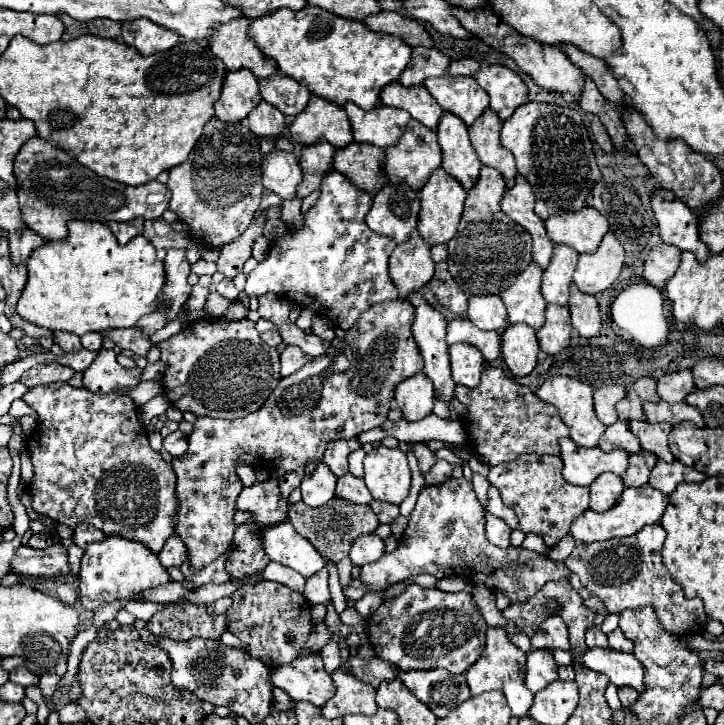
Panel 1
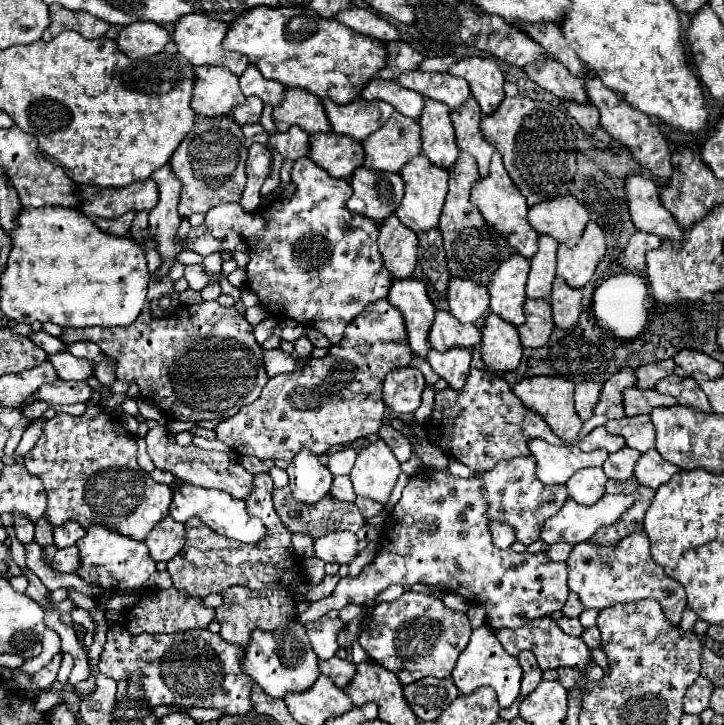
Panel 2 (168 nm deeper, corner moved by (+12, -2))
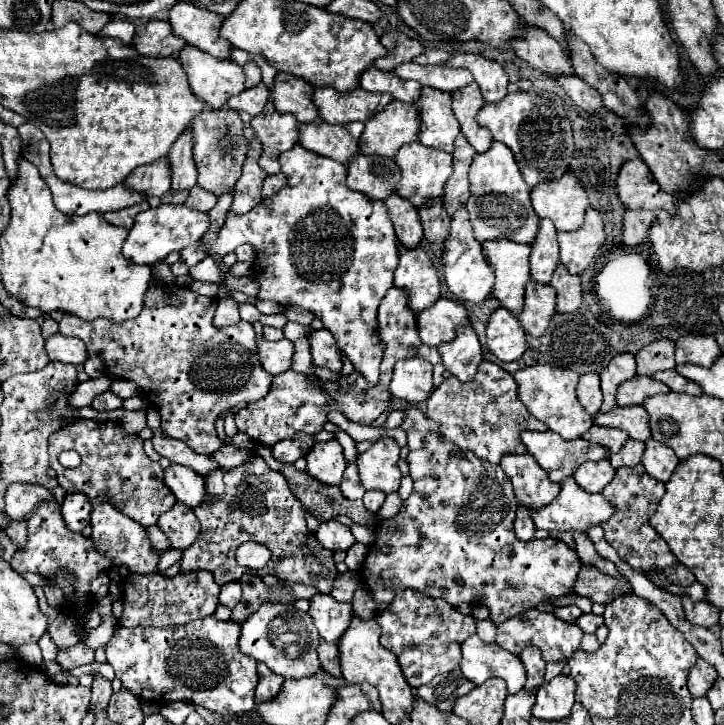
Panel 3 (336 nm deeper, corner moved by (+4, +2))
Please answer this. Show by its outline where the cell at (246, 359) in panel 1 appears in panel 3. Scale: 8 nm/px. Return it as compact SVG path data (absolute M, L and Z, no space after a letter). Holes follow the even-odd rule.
M154 281L144 293L144 307L136 319L128 319L122 323L114 323L102 317L94 321L82 321L72 313L64 313L64 317L60 319L60 333L82 339L90 357L102 357L108 375L134 381L140 387L142 397L160 411L162 429L166 435L184 441L200 455L212 455L216 449L222 447L222 439L214 439L216 417L238 403L254 403L262 399L272 385L272 375L260 367L260 361L256 357L254 327L246 321L240 321L226 329L212 327L216 305L218 303L214 299L196 295L190 287L164 285Z

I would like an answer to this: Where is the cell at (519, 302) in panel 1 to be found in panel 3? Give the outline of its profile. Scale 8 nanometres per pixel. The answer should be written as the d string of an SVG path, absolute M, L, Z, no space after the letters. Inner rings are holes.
M492 239L484 241L482 249L496 273L492 295L502 307L520 313L524 307L524 285L530 279L530 245L520 245L510 239Z

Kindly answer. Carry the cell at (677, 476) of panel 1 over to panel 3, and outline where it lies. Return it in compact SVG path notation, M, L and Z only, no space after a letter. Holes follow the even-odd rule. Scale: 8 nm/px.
M654 439L646 441L646 451L642 455L642 465L648 471L648 475L666 483L672 477L678 463L680 463L680 459L676 457L676 453L672 449L668 449L664 443L654 441Z

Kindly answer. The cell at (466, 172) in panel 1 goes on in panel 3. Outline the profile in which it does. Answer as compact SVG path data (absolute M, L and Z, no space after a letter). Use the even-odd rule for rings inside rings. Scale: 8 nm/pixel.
M422 87L420 99L416 101L420 113L418 141L422 137L422 145L452 153L454 139L460 133L460 125L452 113L450 103L452 103L450 93L432 87Z

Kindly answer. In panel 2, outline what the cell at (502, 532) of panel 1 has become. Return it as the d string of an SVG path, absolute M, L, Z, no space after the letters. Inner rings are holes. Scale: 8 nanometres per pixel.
M490 521L490 535L492 535L492 545L498 549L506 549L512 545L512 541L516 539L516 535L512 533L510 525L504 525L500 521Z

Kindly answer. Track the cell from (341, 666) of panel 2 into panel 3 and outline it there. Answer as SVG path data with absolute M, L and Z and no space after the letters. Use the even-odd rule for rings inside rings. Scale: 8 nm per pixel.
M320 639L318 657L320 657L322 669L324 669L326 673L330 673L332 677L340 679L340 661L338 661L338 649L336 649L336 645Z

